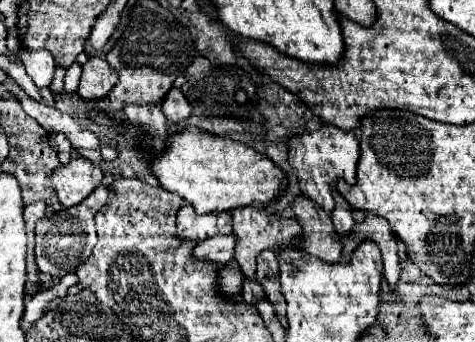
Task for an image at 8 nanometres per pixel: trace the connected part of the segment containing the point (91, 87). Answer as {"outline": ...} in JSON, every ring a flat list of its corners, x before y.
{"outline":[[92,56,82,66,82,80,78,86,78,96,82,100,102,100,118,82,118,74,110,70,108,62,100,56]]}

